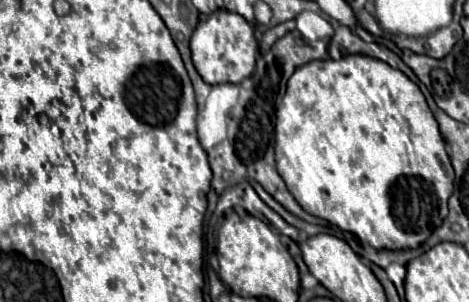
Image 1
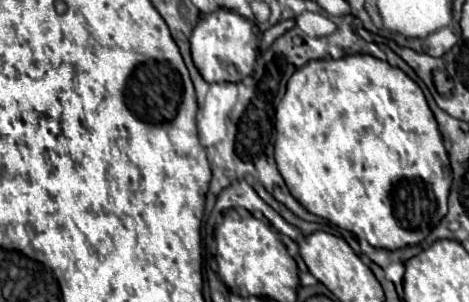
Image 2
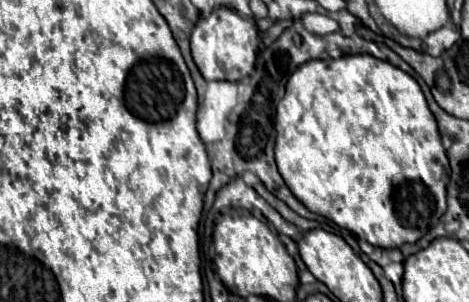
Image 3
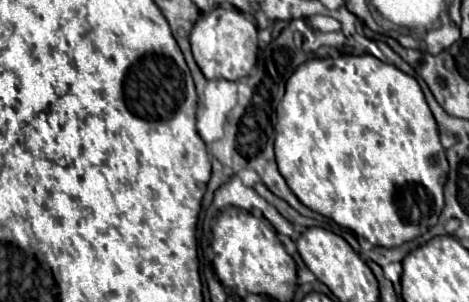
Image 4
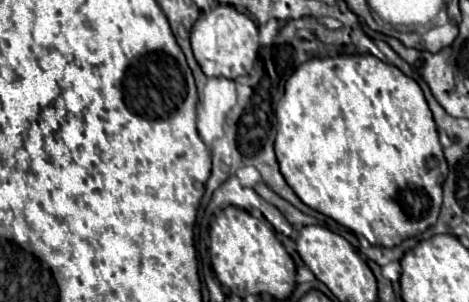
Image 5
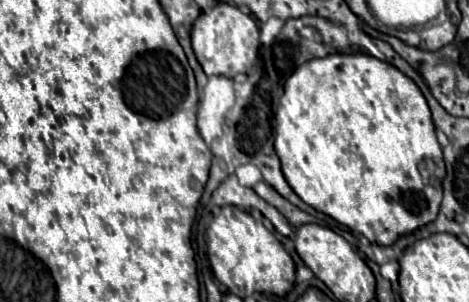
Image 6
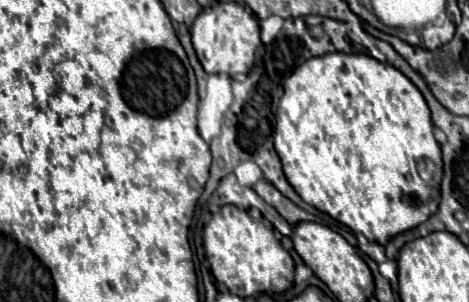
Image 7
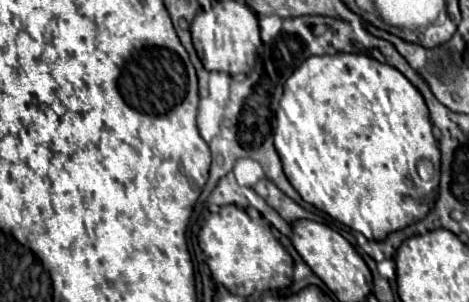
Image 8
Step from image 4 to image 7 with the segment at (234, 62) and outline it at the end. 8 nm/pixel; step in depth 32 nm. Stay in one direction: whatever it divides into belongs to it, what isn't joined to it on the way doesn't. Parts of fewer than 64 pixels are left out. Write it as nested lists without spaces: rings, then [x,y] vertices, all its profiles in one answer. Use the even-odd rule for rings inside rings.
[[[218,2],[210,10],[200,12],[190,28],[190,34],[198,60],[208,74],[224,72],[232,78],[240,72],[246,74],[254,64],[256,48],[260,46],[258,18],[238,2]]]

